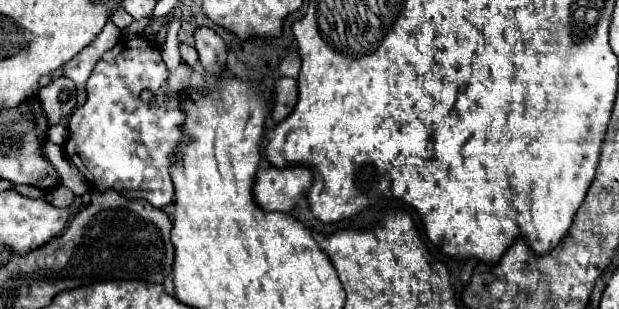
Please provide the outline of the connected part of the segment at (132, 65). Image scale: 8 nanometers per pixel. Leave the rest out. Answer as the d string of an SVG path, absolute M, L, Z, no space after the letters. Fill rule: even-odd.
M142 36L134 40L120 40L112 50L108 50L102 60L94 66L90 80L86 82L86 102L76 108L70 118L70 136L64 144L64 152L68 154L70 162L82 172L86 182L96 190L118 190L128 198L144 198L154 208L162 208L174 200L174 186L168 174L170 156L180 142L180 126L182 126L182 112L180 100L182 94L166 96L166 78L168 68L160 58L160 50L150 40ZM142 90L154 92L154 102L144 102L140 98Z

